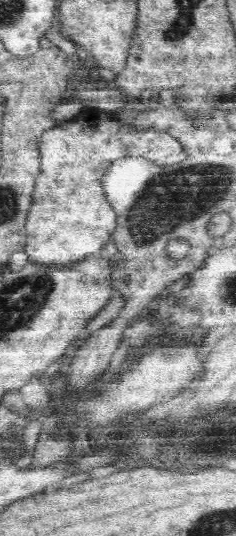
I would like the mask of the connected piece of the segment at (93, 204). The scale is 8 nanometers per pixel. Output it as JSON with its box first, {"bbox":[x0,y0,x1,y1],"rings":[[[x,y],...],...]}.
{"bbox":[24,109,189,265],"rings":[[[90,109],[86,110],[84,116],[80,118],[80,112],[78,112],[70,120],[56,122],[54,126],[50,126],[48,130],[44,130],[40,134],[40,142],[38,142],[40,174],[36,176],[34,202],[32,202],[32,208],[28,214],[28,224],[26,224],[27,246],[24,251],[29,259],[65,265],[74,259],[98,251],[100,246],[107,243],[104,240],[106,240],[108,232],[113,232],[116,228],[118,216],[104,196],[102,176],[114,161],[122,158],[142,157],[156,166],[170,166],[170,164],[178,164],[189,157],[189,151],[184,147],[183,142],[170,131],[158,129],[158,127],[138,127],[138,125],[134,125],[134,117],[130,119],[130,122],[124,122],[122,118],[116,118],[116,113]]]}

